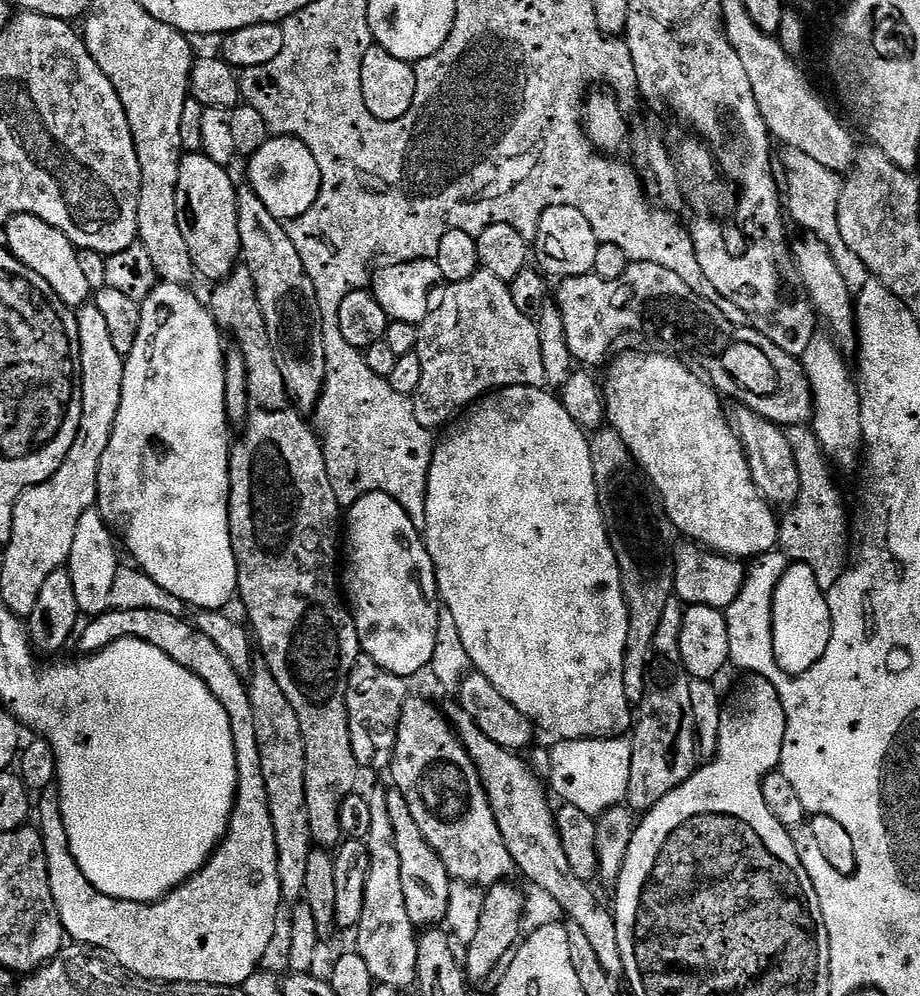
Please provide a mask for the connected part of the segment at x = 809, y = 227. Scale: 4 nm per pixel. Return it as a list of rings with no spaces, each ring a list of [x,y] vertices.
[[[787,147],[784,152],[782,158],[786,174],[784,196],[786,210],[791,221],[793,218],[800,227],[804,228],[802,230],[805,233],[817,237],[827,245],[829,254],[835,259],[840,274],[845,277],[849,285],[859,288],[870,278],[870,273],[862,262],[862,258],[858,258],[858,254],[854,254],[854,250],[850,250],[850,246],[846,246],[846,242],[841,236],[841,230],[838,229],[836,210],[833,204],[834,200],[841,196],[843,188],[841,175],[830,168],[825,168],[823,164],[808,156],[806,152],[791,147]]]

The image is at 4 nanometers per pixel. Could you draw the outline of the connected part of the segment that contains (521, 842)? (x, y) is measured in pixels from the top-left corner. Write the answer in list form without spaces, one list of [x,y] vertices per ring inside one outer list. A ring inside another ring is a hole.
[[[453,708],[448,714],[450,724],[478,769],[499,832],[503,836],[503,844],[514,862],[515,869],[520,874],[522,872],[531,885],[544,888],[556,899],[563,915],[572,919],[571,923],[586,934],[608,977],[618,980],[624,972],[624,958],[613,913],[598,902],[590,888],[592,886],[587,881],[580,880],[571,870],[556,826],[553,807],[550,808],[541,784],[543,781],[525,759],[523,761],[517,753],[490,740],[463,708]]]

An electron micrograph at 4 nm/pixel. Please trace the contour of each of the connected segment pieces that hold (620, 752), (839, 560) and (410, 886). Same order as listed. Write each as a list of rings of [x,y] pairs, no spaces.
[[[623,737],[557,741],[551,747],[551,772],[548,780],[564,804],[578,807],[598,818],[626,800],[629,788],[632,744]]]
[[[789,427],[786,435],[797,462],[800,495],[794,506],[789,507],[785,511],[788,513],[779,521],[778,544],[789,561],[812,567],[818,586],[827,594],[837,578],[844,573],[846,561],[850,556],[848,516],[844,513],[844,500],[832,481],[833,469],[811,427]]]
[[[395,788],[389,789],[384,811],[390,814],[395,832],[396,849],[402,874],[402,890],[404,890],[404,898],[411,920],[418,926],[435,925],[436,920],[440,922],[446,917],[449,888],[452,883],[448,872],[436,851],[425,842],[423,834],[410,812],[409,803],[406,802],[405,796],[400,791]]]

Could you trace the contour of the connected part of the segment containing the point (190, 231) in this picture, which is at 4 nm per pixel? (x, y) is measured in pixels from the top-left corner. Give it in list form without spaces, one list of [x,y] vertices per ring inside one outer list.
[[[202,152],[185,153],[180,160],[177,190],[179,224],[193,269],[212,280],[211,282],[226,278],[236,266],[241,253],[239,193],[228,172]]]

